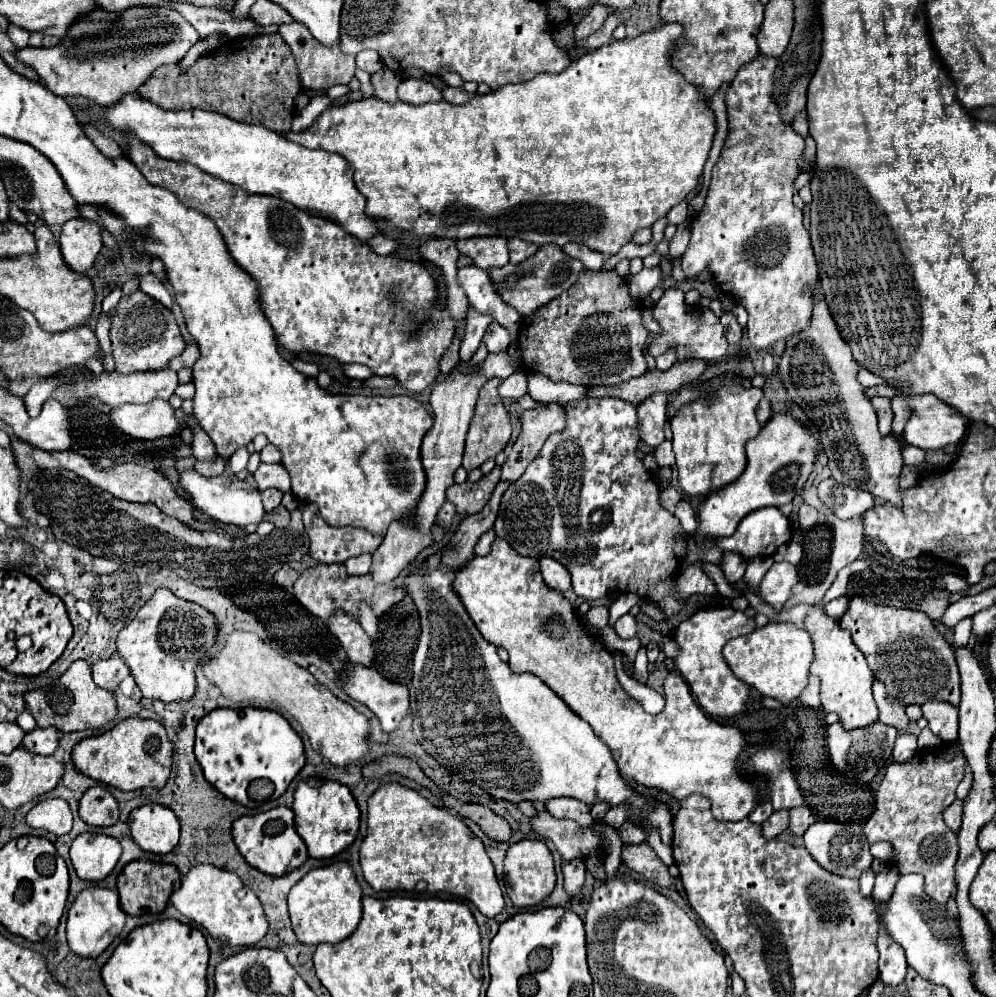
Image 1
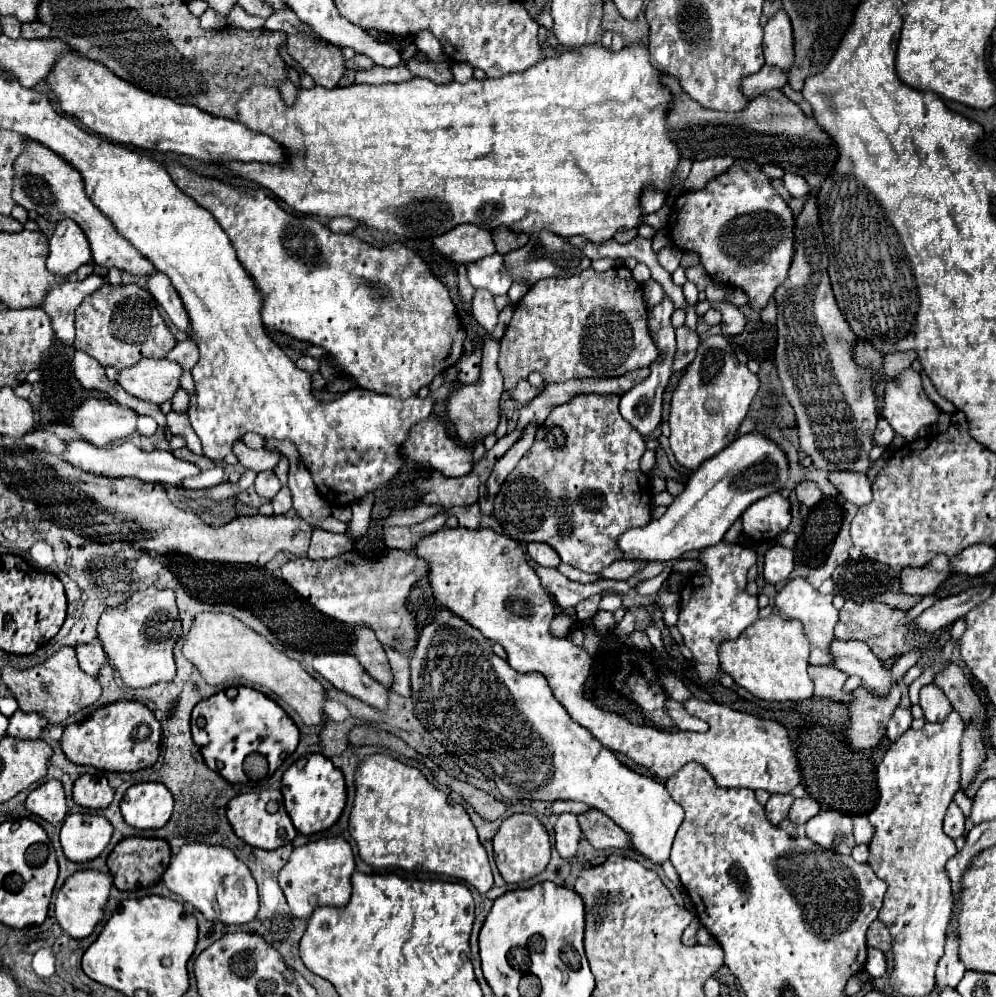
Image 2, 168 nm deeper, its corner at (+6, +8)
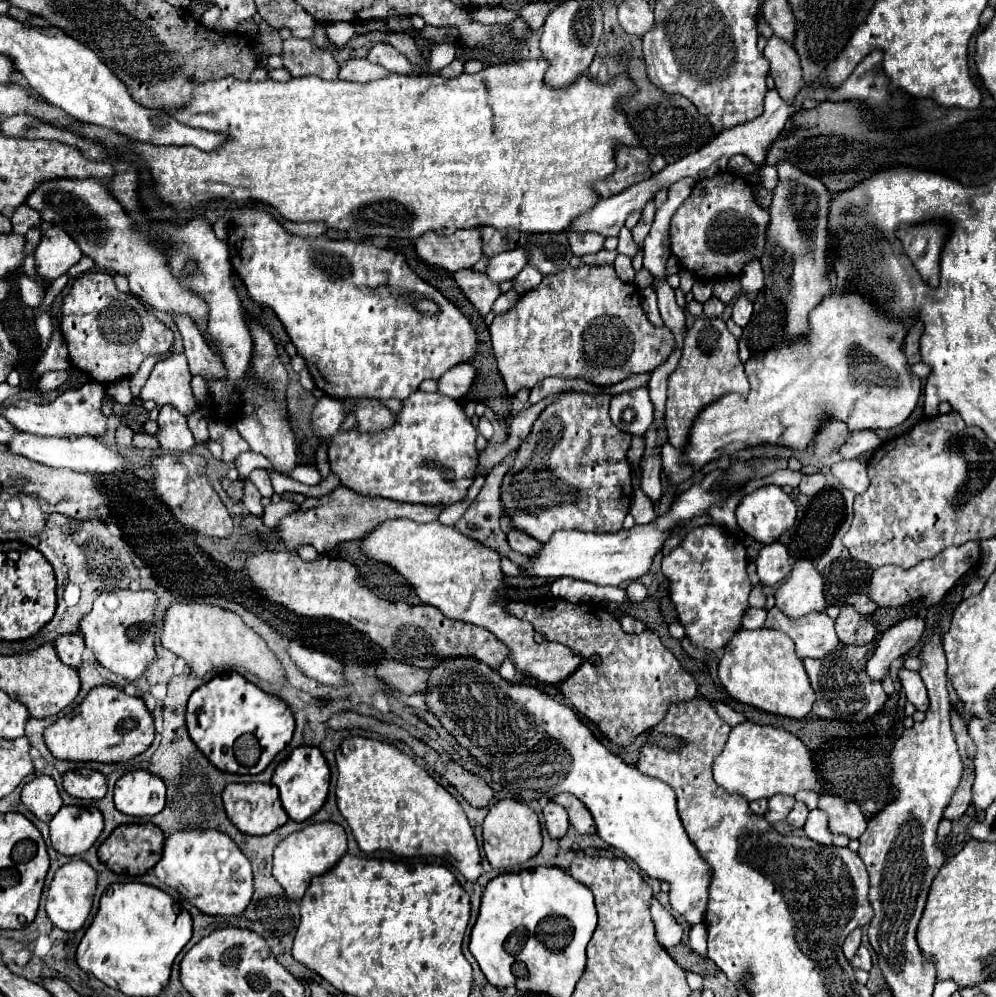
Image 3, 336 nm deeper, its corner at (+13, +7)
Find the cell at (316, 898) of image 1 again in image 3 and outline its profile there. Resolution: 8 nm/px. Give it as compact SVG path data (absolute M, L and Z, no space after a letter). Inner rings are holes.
M312 823L284 837L274 849L274 879L284 887L288 897L302 899L314 875L330 871L346 855L346 831L338 823Z

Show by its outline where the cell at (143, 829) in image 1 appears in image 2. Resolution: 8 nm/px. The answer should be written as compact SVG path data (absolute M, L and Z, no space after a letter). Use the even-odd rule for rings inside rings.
M145 782L131 786L121 800L125 822L137 830L159 830L173 812L173 796L163 784Z

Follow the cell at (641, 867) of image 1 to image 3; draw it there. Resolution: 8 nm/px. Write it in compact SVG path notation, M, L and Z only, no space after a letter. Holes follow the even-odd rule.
M560 793L556 797L552 797L554 803L562 805L568 815L570 815L570 823L582 833L582 835L592 835L594 833L594 821L592 815L588 813L588 809L584 805L580 805L580 801L576 801L576 797L572 797L570 793Z

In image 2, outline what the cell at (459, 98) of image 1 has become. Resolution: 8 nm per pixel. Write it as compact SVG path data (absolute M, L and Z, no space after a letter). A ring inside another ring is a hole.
M409 60L407 62L407 68L415 74L415 76L421 76L421 78L427 78L427 80L431 80L431 82L435 82L435 84L449 84L449 82L453 82L453 74L451 74L451 70L447 68L447 64L445 62L441 62L441 64L433 64L433 62L419 62L419 60Z

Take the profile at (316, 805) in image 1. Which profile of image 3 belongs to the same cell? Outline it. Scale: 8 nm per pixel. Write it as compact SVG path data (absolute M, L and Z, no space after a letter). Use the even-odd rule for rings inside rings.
M296 747L288 761L280 763L272 775L272 785L278 787L282 805L290 819L294 821L306 821L310 815L314 815L326 801L328 787L330 787L330 769L326 759L322 757L318 747Z

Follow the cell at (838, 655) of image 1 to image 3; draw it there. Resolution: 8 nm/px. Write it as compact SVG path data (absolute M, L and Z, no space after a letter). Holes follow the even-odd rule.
M798 559L792 565L790 577L776 591L776 607L782 609L788 617L796 619L812 611L824 611L824 591L822 575L814 569L812 561Z

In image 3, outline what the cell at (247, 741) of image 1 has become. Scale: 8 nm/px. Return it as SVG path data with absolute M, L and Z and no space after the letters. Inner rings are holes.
M240 673L216 675L214 679L198 687L196 693L190 695L186 723L188 723L188 733L192 741L196 741L200 751L206 753L206 757L212 759L212 763L220 771L230 771L230 773L240 773L240 775L244 773L256 775L264 771L268 763L290 743L292 733L294 733L292 709L280 697L268 695L254 683L246 681ZM244 733L256 735L262 747L262 755L254 767L240 765L232 751L234 741Z

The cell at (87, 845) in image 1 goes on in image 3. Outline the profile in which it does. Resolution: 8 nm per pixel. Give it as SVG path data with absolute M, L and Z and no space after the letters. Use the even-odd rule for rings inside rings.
M62 805L50 821L52 847L68 857L88 851L104 829L102 813L96 807Z

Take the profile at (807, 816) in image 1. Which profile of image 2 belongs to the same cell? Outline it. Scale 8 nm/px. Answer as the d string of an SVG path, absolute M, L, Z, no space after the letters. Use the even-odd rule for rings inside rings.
M809 796L805 798L795 798L791 810L789 810L789 820L793 824L805 824L809 818L819 814L819 804L815 804L815 800L811 800Z

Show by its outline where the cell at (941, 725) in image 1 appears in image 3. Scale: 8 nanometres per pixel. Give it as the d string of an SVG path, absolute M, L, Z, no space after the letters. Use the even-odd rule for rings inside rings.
M902 667L898 671L898 679L902 683L902 689L906 693L906 699L910 703L914 703L916 709L920 711L926 711L928 709L928 693L924 689L924 681L922 677L918 675L918 671L910 671L906 667Z

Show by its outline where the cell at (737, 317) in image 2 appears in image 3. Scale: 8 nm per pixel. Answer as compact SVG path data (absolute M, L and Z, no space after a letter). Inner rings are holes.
M746 295L738 297L738 299L734 301L734 307L732 307L732 319L734 319L734 323L740 325L740 327L744 327L744 325L750 321L752 311L754 311L752 301L750 301Z

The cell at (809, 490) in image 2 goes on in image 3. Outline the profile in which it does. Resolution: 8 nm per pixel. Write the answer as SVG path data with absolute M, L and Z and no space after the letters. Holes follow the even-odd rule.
M816 473L816 475L804 475L798 489L800 489L800 493L804 493L804 495L816 495L816 493L822 489L824 483L826 483L826 477L824 477L822 473Z

